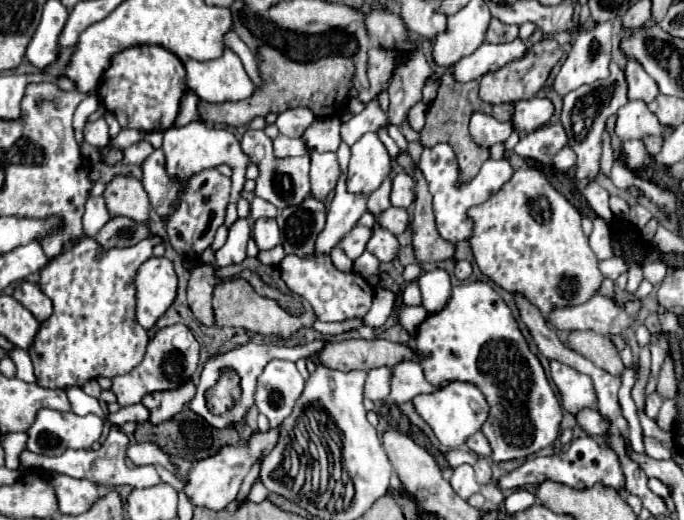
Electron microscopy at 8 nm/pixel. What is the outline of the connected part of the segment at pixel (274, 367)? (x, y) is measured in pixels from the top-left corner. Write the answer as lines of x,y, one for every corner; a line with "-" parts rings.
271,360
259,380
255,390
255,406
271,422
271,428
281,426
281,422
291,414
297,398
305,386
303,376
289,360

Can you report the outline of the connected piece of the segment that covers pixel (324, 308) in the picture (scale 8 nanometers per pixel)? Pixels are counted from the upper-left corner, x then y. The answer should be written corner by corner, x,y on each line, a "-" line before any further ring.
327,254
313,256
307,260
297,258
297,256
285,256
285,260
281,262
281,276
283,276
283,280
291,292
299,294
301,298
305,298
311,304
317,320
343,322
349,318
365,316
367,310
371,308
371,286
369,286
369,282
355,272
337,270

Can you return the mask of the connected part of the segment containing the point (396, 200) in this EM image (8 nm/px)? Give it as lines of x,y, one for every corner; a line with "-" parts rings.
399,172
393,178
393,190
391,190
391,206
399,206
399,208
409,208
411,202
415,200
415,192
413,192
413,178
405,172

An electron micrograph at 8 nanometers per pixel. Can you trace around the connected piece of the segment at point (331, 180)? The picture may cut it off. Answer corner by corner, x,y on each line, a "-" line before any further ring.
311,152
311,196
325,200
339,180
339,162
335,152

